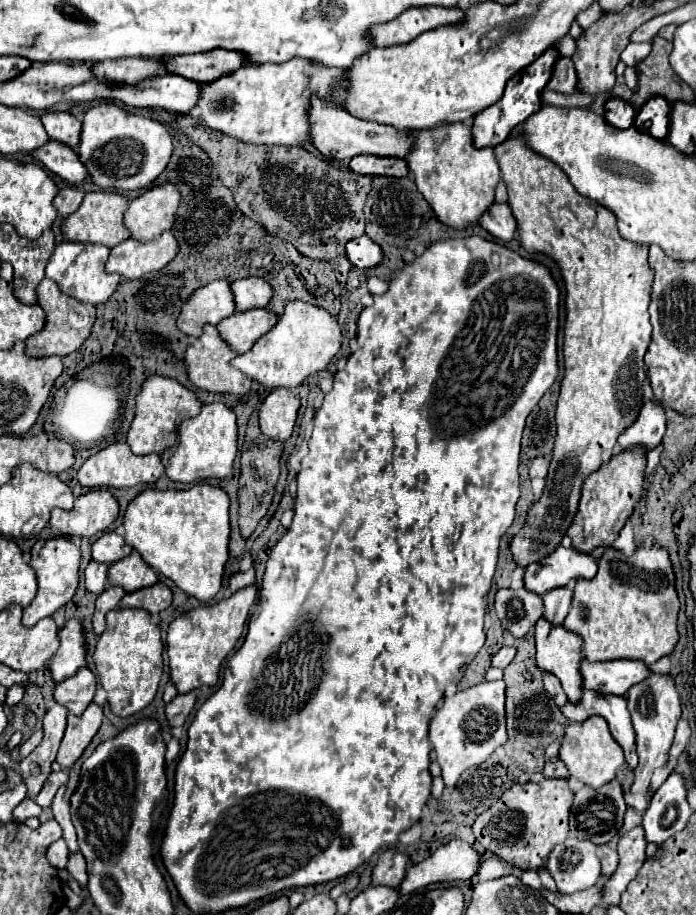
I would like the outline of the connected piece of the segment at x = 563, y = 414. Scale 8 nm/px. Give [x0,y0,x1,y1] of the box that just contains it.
[494,134,652,566]

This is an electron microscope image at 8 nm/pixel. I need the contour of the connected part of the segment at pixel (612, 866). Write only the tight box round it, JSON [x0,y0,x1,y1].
[600,846,618,876]

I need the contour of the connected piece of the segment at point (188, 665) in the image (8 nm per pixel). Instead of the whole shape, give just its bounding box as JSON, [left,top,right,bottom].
[166,584,258,694]

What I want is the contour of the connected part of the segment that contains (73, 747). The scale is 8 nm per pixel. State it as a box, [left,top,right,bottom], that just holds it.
[56,704,102,770]

